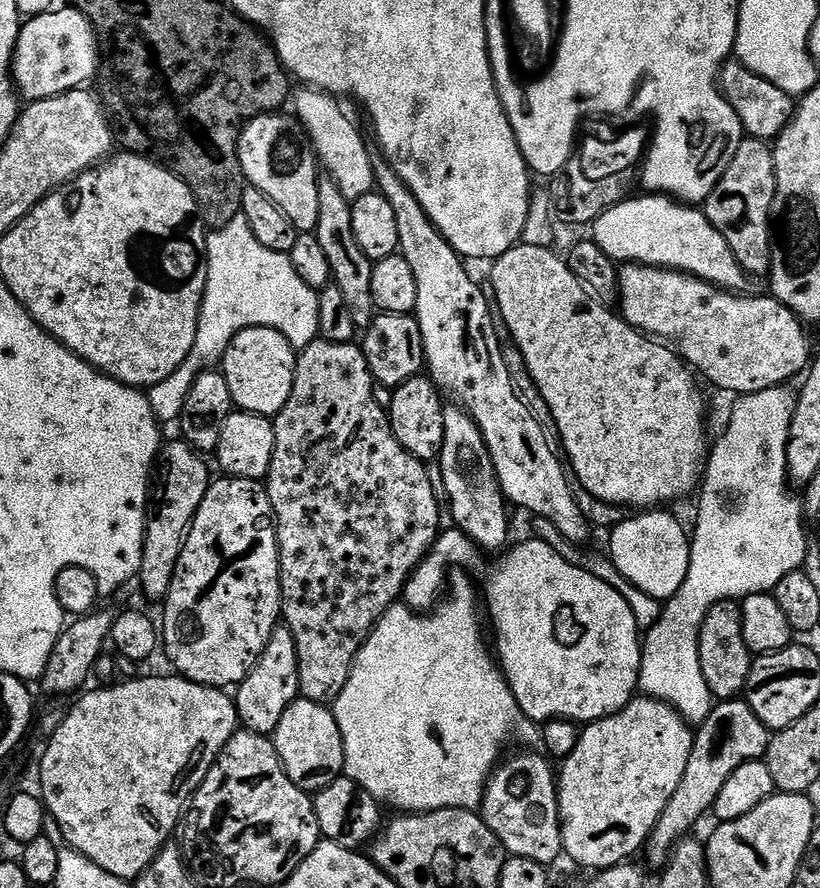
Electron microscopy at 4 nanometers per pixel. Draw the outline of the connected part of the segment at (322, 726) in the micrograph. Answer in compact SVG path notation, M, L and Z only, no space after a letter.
M298 698L284 711L278 722L274 747L290 782L306 794L319 792L344 772L342 730L338 730L336 713L328 704Z

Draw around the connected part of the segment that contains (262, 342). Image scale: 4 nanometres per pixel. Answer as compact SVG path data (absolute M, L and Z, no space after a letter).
M244 328L228 341L222 371L230 386L233 405L239 411L275 417L286 406L294 386L294 370L298 352L281 332L273 328Z

